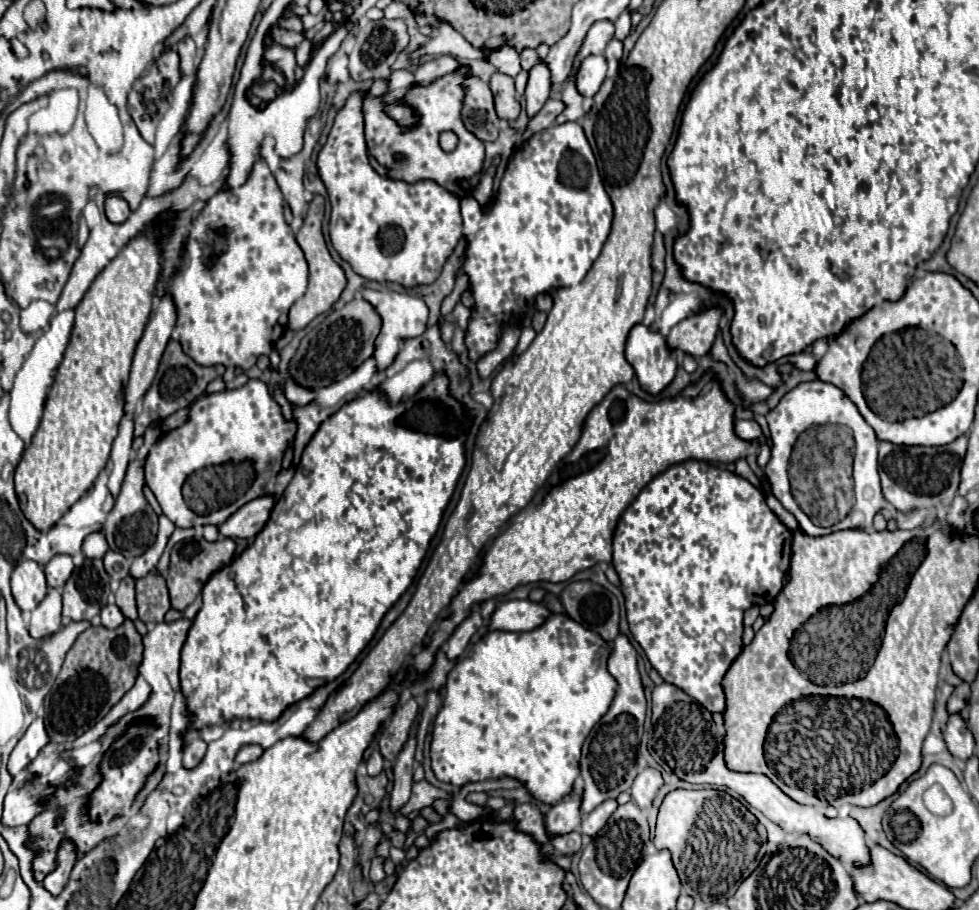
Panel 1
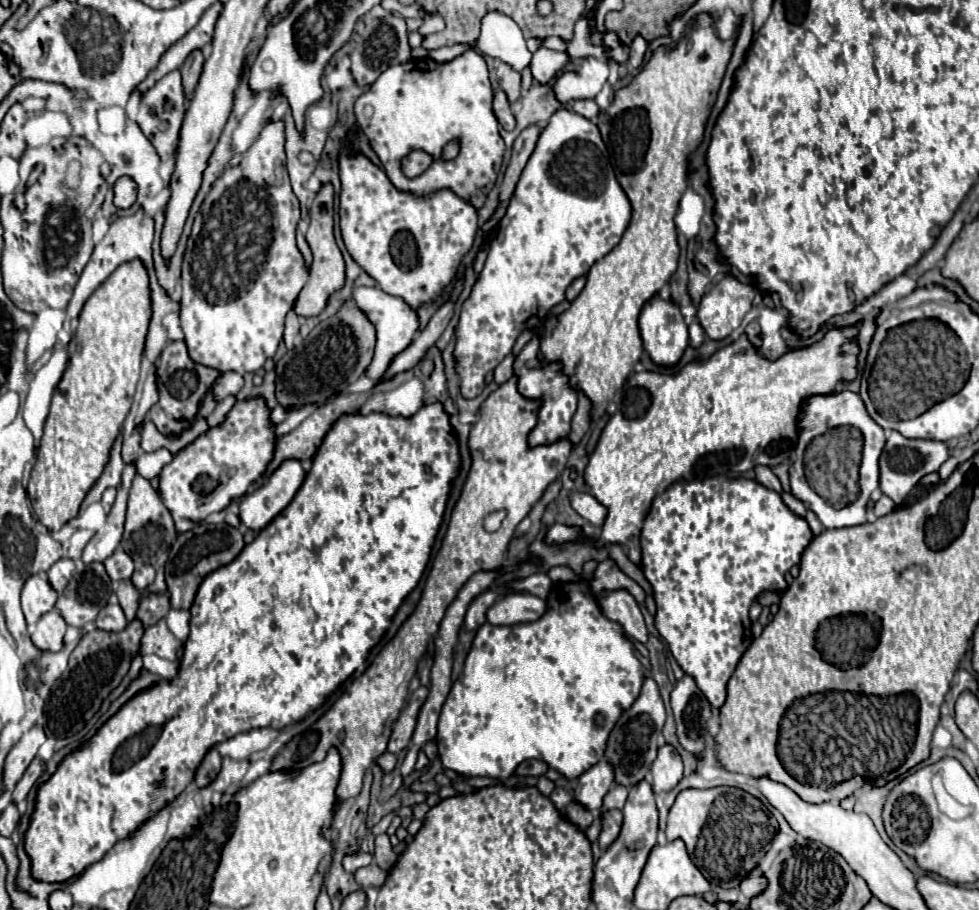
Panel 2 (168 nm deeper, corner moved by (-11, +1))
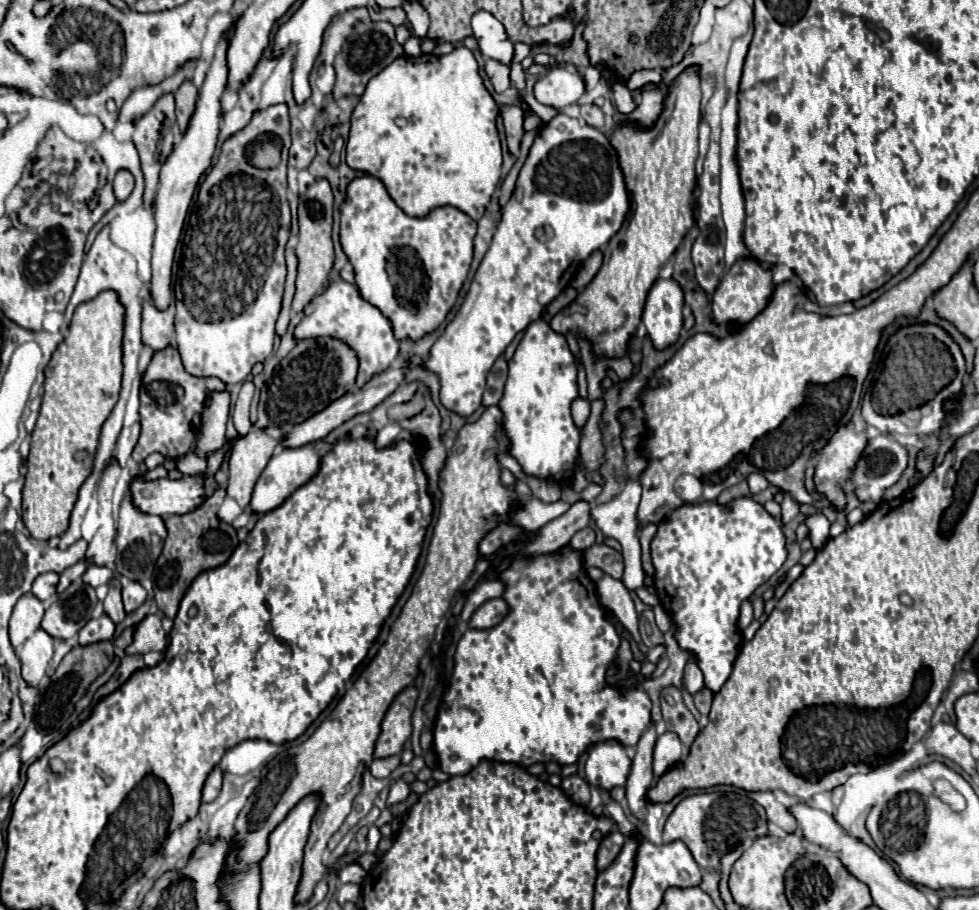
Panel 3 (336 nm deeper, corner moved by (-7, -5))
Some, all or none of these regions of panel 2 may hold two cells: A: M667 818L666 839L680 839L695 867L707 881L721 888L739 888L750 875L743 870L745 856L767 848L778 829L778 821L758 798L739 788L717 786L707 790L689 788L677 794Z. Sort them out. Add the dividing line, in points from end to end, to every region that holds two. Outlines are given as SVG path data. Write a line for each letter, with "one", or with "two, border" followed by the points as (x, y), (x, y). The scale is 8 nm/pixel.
A: one

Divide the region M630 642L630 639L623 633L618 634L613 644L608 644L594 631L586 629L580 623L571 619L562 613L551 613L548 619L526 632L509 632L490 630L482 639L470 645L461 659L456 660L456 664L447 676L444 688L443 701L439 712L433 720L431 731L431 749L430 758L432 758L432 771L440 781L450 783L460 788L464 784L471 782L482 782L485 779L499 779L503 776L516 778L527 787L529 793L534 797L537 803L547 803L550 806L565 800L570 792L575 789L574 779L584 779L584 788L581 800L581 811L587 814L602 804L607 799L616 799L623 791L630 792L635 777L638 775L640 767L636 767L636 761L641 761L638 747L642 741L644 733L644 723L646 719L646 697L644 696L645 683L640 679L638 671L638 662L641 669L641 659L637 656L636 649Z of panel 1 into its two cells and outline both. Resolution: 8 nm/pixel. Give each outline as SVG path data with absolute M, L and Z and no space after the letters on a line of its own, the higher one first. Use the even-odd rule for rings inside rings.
M551 613L540 627L536 627L532 631L488 631L482 639L467 648L462 658L456 660L456 664L454 664L454 667L448 673L443 691L442 706L437 713L438 715L433 720L433 728L431 731L432 744L430 758L432 758L432 771L434 771L433 773L436 775L436 778L460 788L467 783L482 782L485 779L493 778L495 780L507 776L521 781L537 803L547 803L552 806L560 800L565 800L576 787L574 785L574 779L578 781L581 776L579 763L581 749L585 743L585 739L587 739L590 730L600 722L600 718L608 712L616 695L618 683L616 679L613 679L612 674L608 672L608 661L612 650L611 644L604 641L600 635L581 626L580 623L571 619L568 614L562 615L562 613Z
M623 633L618 634L611 644L613 650L610 654L608 661L608 672L612 674L613 679L616 679L618 683L616 695L614 700L608 709L608 712L600 718L600 722L595 725L585 739L585 743L581 749L580 759L580 781L584 779L584 788L581 787L583 792L581 800L581 811L583 814L587 814L593 811L596 807L602 804L607 799L616 799L623 791L630 792L631 785L633 785L635 777L638 775L640 767L636 767L636 761L641 761L638 747L640 747L640 741L642 741L642 735L644 733L644 723L646 719L646 697L644 696L645 683L642 683L640 679L640 671L638 671L638 662L641 669L641 659L637 656L634 645L630 642L630 639Z

